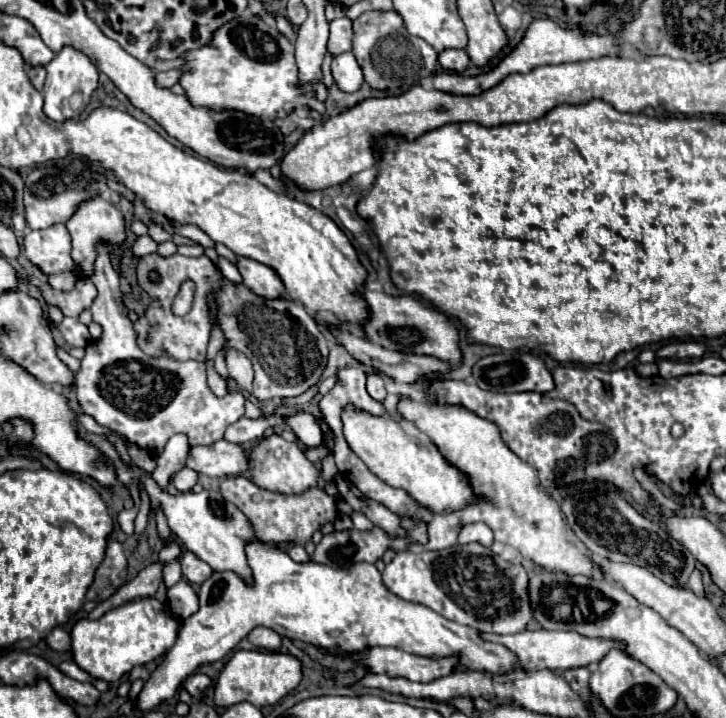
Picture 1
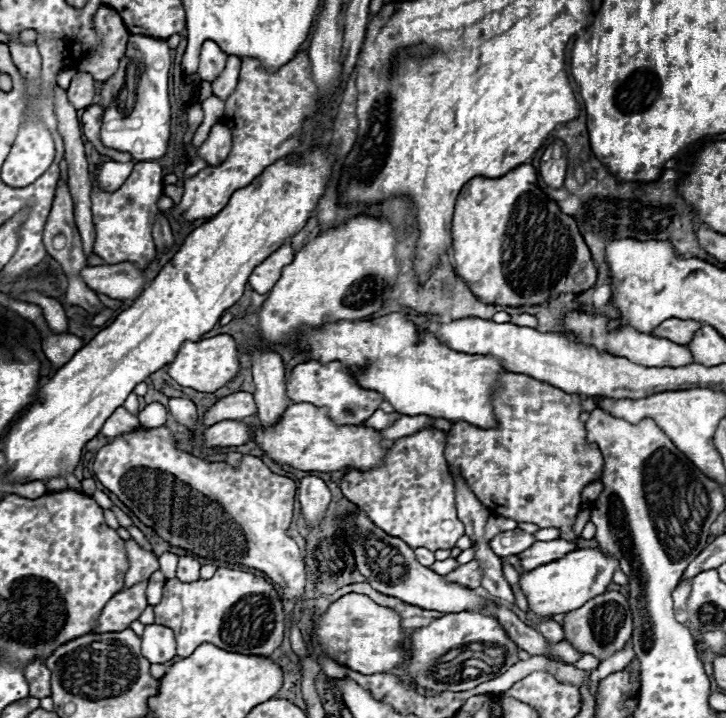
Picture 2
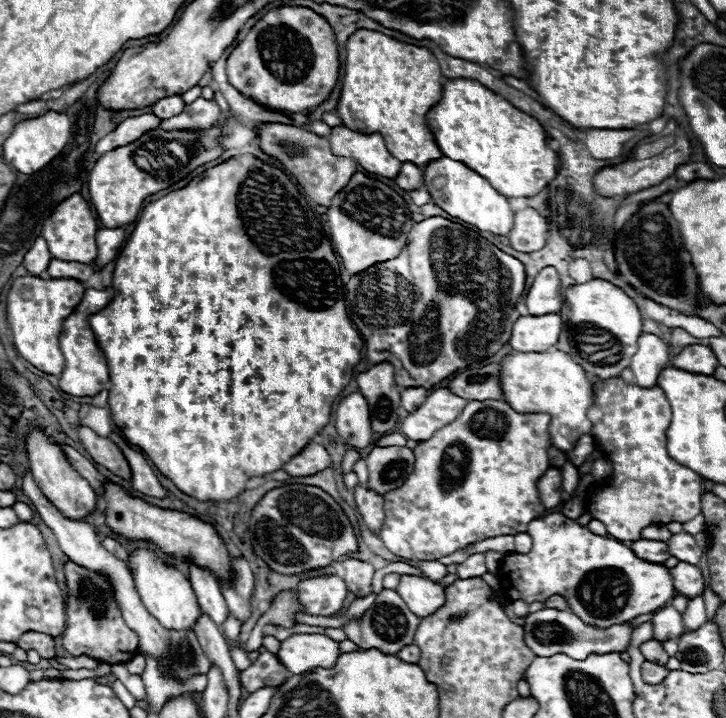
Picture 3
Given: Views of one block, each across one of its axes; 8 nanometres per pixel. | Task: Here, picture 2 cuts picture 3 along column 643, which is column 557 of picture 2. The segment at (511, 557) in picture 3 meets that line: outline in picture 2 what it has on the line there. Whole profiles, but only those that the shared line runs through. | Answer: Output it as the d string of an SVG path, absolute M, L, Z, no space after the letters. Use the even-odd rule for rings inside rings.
M586 548L586 550L568 552L566 556L554 562L524 572L518 580L518 586L528 600L528 614L536 616L538 620L544 620L556 614L572 612L574 608L586 604L586 600L600 596L606 590L606 586L612 582L614 570L618 570L618 560L602 554L596 548Z

